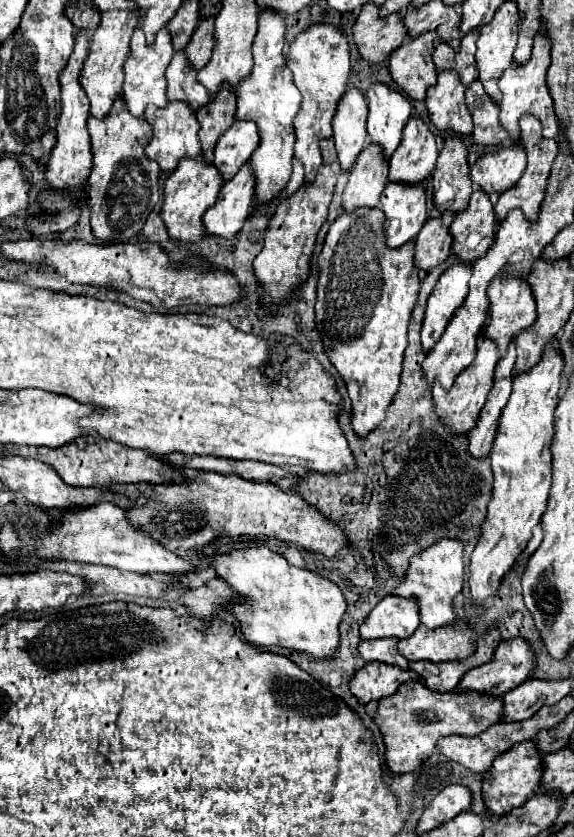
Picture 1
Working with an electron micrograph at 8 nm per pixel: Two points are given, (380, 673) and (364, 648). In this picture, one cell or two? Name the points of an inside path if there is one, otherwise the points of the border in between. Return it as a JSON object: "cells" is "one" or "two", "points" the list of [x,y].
{"cells":"two","points":[[365,663],[379,662],[387,665],[394,665],[398,666],[398,668],[401,668],[402,670],[407,670],[409,672]]}

